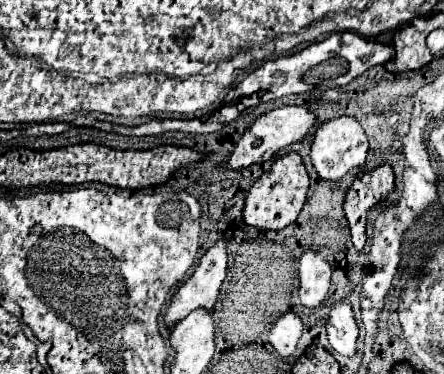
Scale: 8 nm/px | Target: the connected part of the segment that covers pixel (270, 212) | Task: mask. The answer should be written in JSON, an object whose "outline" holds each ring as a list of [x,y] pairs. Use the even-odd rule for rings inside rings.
{"outline":[[[287,153],[279,157],[269,173],[265,173],[249,191],[247,201],[245,201],[245,211],[243,211],[243,221],[247,225],[259,227],[259,229],[285,229],[291,223],[297,221],[305,201],[307,201],[307,191],[309,191],[309,173],[303,165],[301,155],[297,153]]]}

